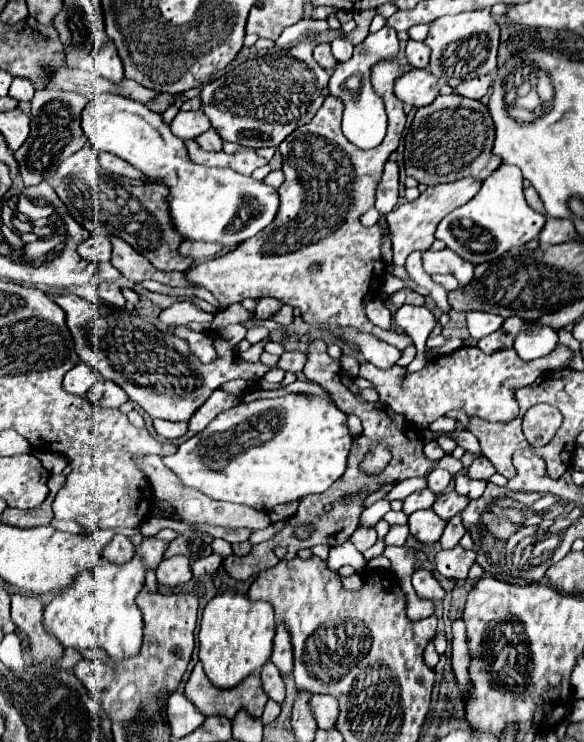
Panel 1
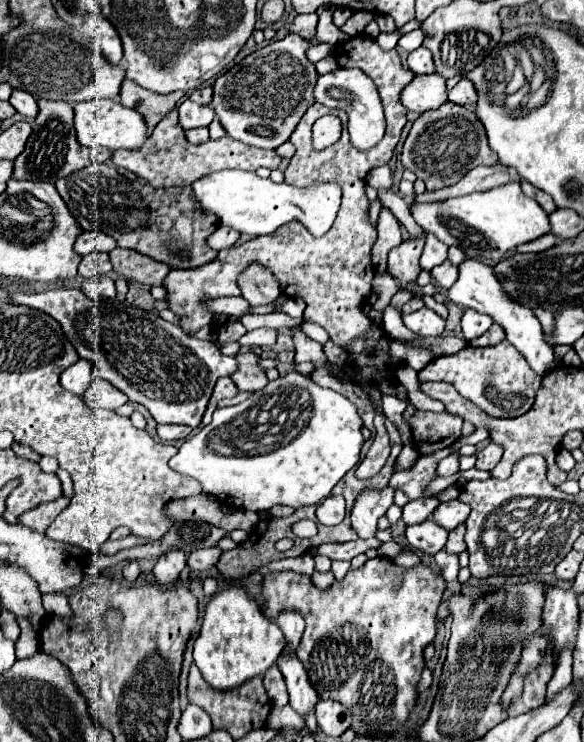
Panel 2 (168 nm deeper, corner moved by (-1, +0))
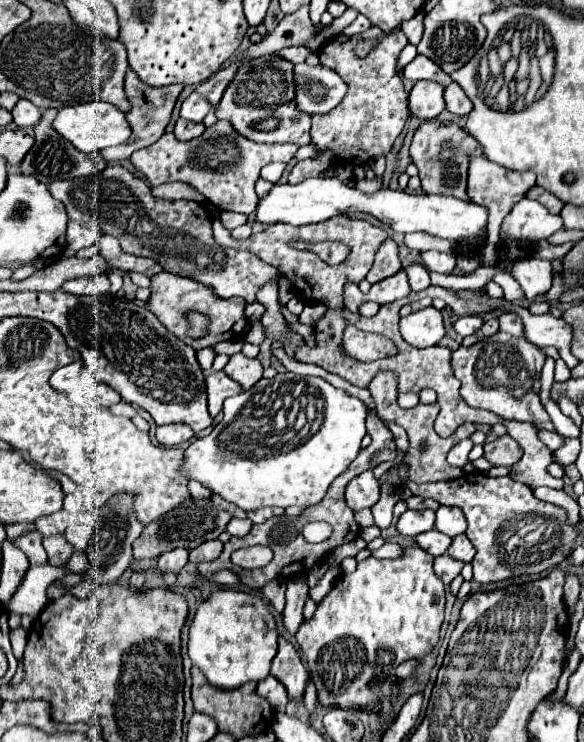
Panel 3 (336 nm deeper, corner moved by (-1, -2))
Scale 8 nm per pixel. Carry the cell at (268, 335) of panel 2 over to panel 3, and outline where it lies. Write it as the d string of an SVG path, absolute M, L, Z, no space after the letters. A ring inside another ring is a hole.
M228 340L228 342L219 342L213 346L217 354L236 354L242 348L242 340Z

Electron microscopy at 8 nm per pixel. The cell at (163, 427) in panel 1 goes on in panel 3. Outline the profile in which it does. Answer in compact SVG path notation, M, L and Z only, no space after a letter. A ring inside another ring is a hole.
M164 424L156 428L156 438L164 446L178 446L182 442L192 440L192 436L194 436L192 428L184 424Z

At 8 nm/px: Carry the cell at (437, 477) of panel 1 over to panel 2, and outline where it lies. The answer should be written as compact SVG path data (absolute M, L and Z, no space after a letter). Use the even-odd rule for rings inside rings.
M458 454L446 456L444 460L440 460L438 470L436 470L438 476L454 476L456 472L458 472Z

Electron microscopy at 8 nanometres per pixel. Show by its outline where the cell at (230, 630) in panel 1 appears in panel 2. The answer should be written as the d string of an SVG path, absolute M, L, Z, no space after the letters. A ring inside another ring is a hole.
M228 588L208 602L204 622L194 642L194 662L204 680L216 690L228 690L230 684L244 684L246 680L264 674L284 650L284 634L280 626L262 616L260 606L242 588Z

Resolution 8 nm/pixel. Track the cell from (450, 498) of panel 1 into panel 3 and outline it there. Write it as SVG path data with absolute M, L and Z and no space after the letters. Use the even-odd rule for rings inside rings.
M440 506L436 510L436 526L434 526L438 532L442 534L448 534L450 538L466 532L466 518L464 514L458 510L458 508L450 508L450 506Z

